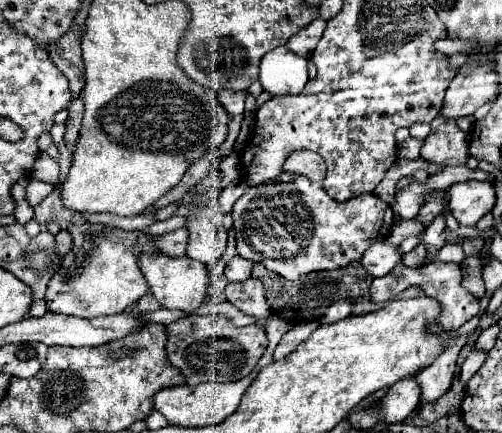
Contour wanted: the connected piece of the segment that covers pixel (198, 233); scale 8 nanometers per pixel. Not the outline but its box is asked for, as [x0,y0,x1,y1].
[189,205,227,263]

